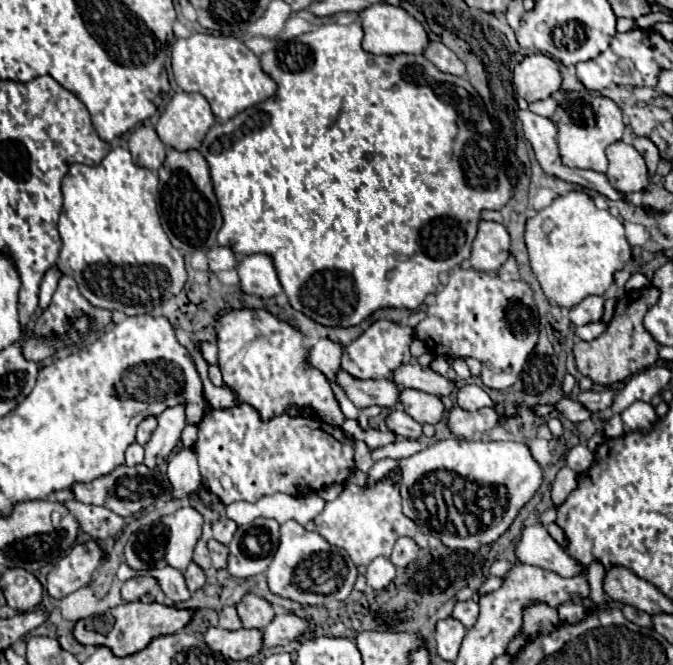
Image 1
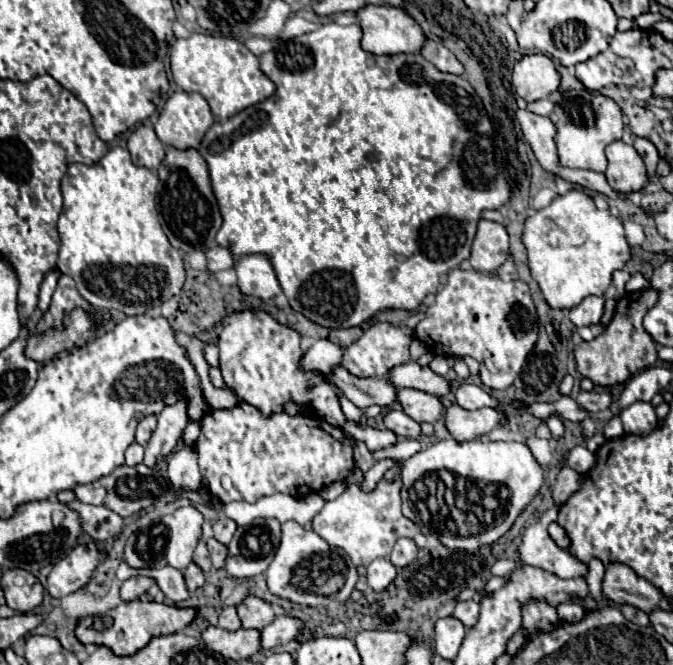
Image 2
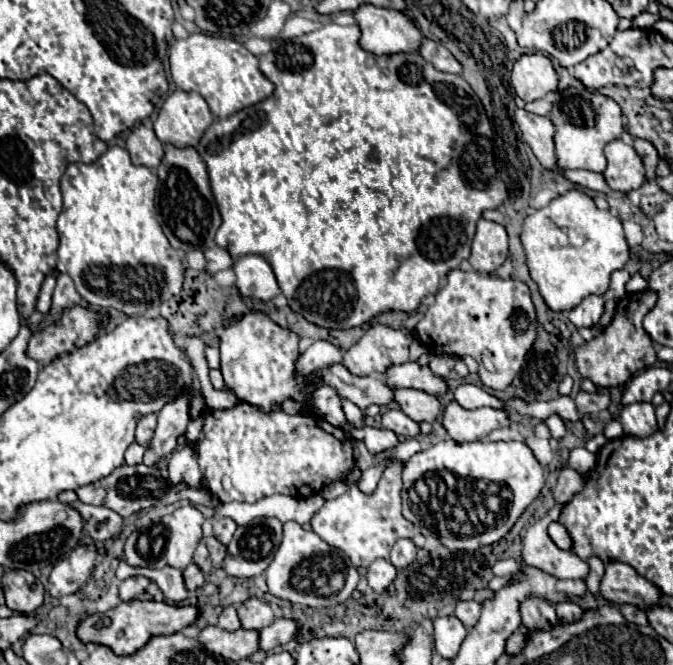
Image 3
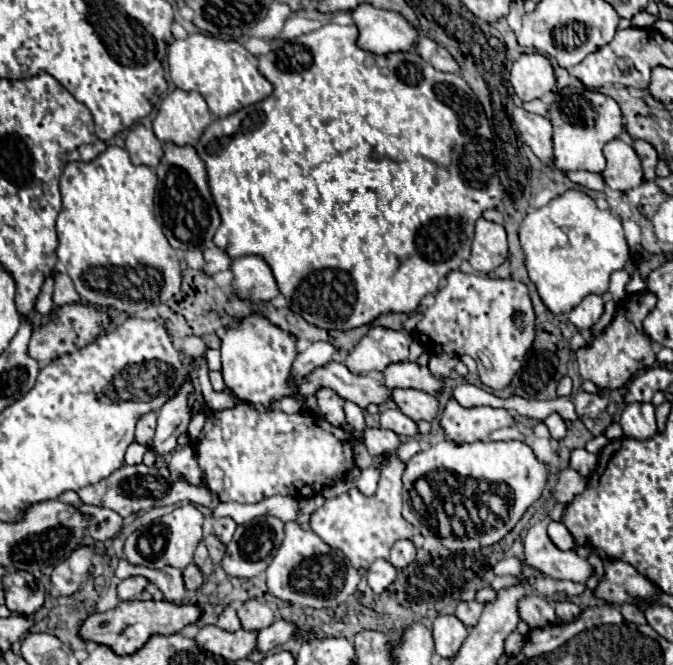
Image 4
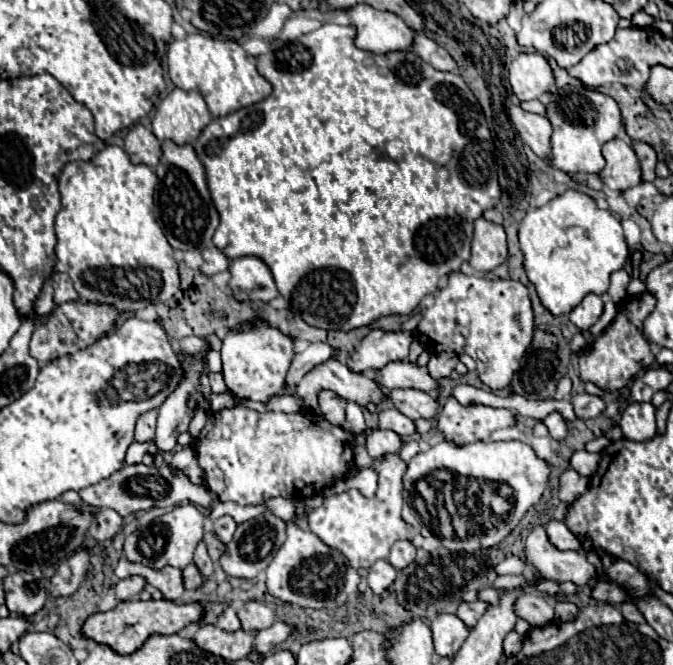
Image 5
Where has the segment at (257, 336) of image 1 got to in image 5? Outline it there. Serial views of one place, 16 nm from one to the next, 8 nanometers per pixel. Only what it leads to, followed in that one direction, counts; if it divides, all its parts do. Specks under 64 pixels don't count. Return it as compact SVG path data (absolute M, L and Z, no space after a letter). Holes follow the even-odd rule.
M256 320L248 326L240 328L240 332L228 334L222 340L222 364L224 364L224 380L228 390L236 398L250 398L250 400L268 400L272 394L284 392L284 376L288 364L292 360L292 340L284 336L280 330L268 328L264 322ZM324 392L324 396L320 396L320 412L334 426L346 424L346 414L344 414L346 404L348 404L348 400L336 396L334 392Z

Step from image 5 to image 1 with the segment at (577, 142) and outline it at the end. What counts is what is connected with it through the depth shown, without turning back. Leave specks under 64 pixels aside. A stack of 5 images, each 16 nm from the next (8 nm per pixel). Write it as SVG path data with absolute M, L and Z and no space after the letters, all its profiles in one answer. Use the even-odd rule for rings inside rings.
M566 92L566 98L558 104L554 116L552 116L556 128L558 128L558 152L562 158L562 164L568 168L590 168L594 172L606 172L608 170L608 158L604 156L604 150L608 144L622 140L624 134L624 120L622 110L604 96L590 96L588 92Z

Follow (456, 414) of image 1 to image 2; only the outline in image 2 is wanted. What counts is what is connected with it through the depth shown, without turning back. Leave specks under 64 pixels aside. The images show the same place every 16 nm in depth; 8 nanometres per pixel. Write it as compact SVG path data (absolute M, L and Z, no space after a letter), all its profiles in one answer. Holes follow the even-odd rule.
M456 402L450 404L444 412L444 426L450 436L458 442L474 440L476 436L486 436L490 430L498 426L506 426L506 414L494 408L478 408L478 410L464 410Z

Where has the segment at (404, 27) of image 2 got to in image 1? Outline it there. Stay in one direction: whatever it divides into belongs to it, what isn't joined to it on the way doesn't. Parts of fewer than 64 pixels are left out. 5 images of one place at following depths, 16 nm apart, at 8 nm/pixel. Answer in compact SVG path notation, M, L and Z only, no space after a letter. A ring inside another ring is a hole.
M374 4L358 12L360 24L364 30L362 48L372 54L420 54L424 50L424 44L428 44L428 34L424 32L422 24L408 14L404 8L392 8L390 4Z

